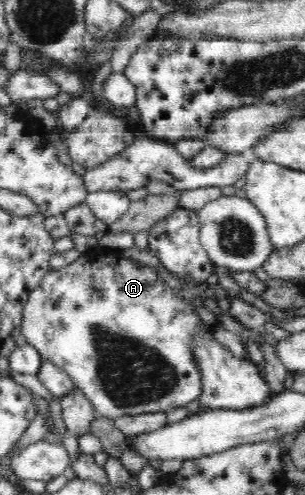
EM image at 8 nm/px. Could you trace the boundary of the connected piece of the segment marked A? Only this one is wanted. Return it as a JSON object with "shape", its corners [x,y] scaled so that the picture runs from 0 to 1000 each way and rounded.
{"shape":[[[272,515],[256,525],[230,531],[223,537],[161,545],[138,564],[134,576],[111,588],[102,588],[98,600],[89,602],[85,618],[75,624],[75,648],[66,661],[72,677],[85,681],[85,689],[128,709],[141,729],[167,731],[170,737],[190,741],[223,756],[246,778],[269,786],[285,806],[308,822],[311,840],[377,846],[407,838],[449,838],[459,834],[508,834],[508,830],[554,830],[593,818],[613,818],[620,810],[639,810],[646,802],[659,802],[659,760],[652,743],[630,711],[630,677],[639,669],[679,665],[679,657],[666,657],[652,648],[652,640],[639,636],[639,620],[567,596],[567,588],[554,588],[554,580],[528,568],[528,560],[495,543],[495,537],[475,537],[462,531],[436,535],[433,525],[393,521],[370,527],[370,535],[351,531],[325,531],[305,527]]]}

